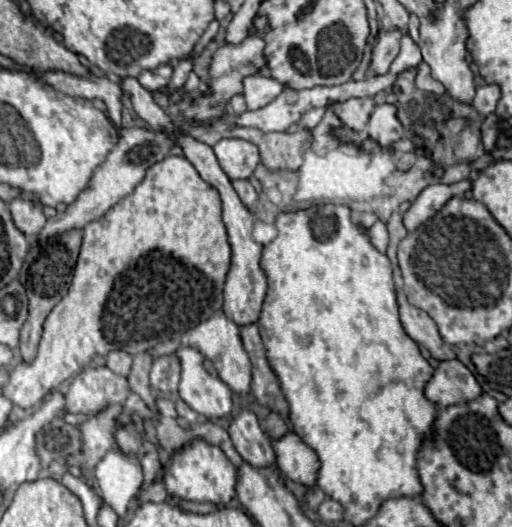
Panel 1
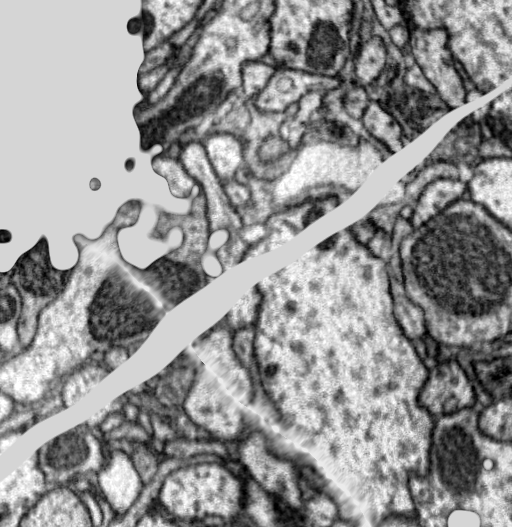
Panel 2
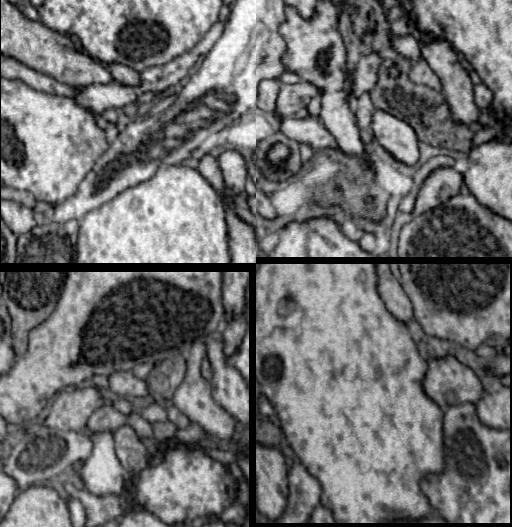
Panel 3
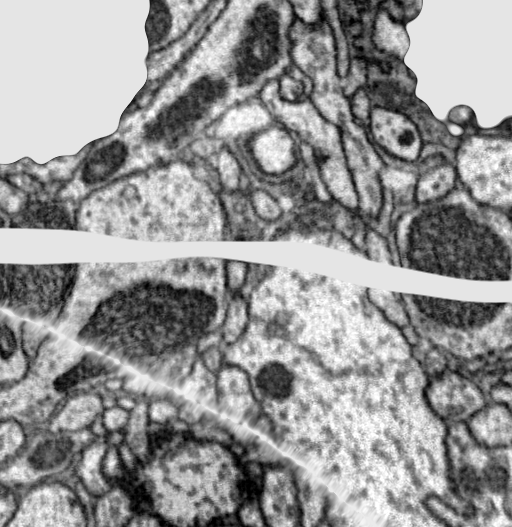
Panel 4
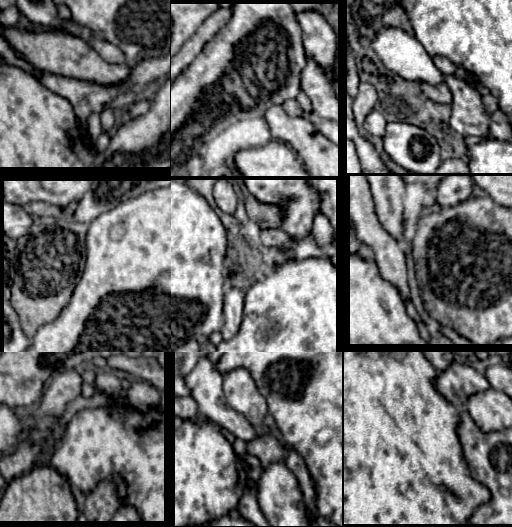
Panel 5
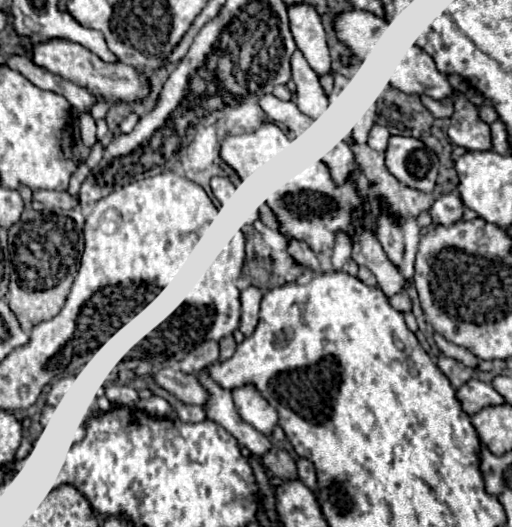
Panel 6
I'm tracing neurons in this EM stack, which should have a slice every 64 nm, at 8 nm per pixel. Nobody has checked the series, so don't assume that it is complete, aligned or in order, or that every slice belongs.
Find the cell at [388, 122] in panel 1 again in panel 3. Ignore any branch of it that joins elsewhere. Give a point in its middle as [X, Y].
[394, 134]

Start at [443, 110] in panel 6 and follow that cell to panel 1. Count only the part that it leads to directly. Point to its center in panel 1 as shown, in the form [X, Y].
[424, 81]

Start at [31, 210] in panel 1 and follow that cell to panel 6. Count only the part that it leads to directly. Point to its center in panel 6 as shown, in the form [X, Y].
[4, 206]

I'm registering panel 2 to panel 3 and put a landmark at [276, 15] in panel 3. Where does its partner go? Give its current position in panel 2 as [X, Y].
[270, 2]

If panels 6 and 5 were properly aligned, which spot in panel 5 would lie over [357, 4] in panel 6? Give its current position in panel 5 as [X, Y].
[378, 15]

